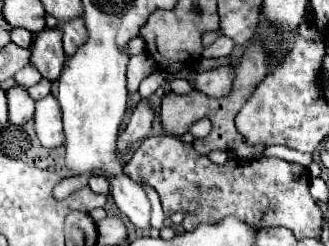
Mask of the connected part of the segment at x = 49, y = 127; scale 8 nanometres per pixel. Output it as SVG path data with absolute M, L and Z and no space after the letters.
M47 95L41 101L37 101L33 121L35 121L35 133L43 147L53 149L63 145L61 113L59 113L59 103L55 101L53 95Z

